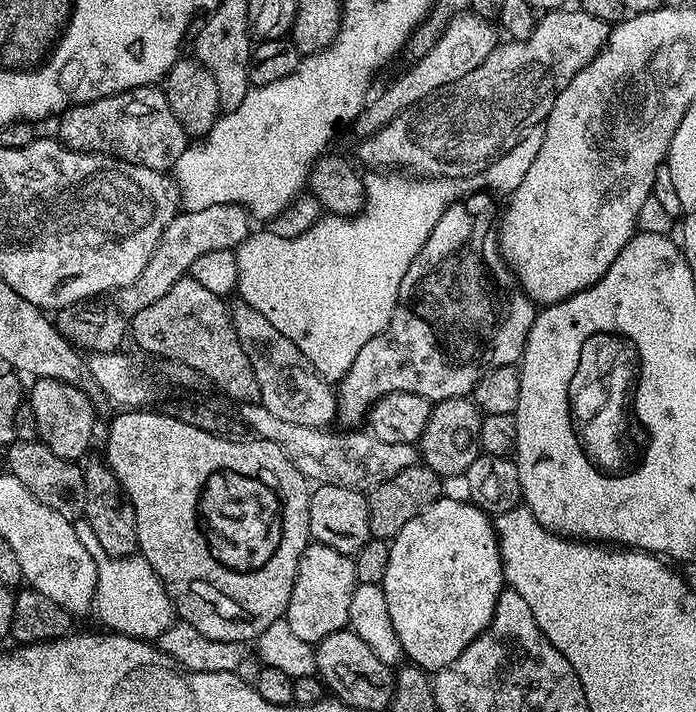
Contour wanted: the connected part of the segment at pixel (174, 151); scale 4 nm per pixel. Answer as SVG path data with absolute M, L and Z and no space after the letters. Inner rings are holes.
M159 87L131 88L129 92L119 92L117 96L107 96L91 100L85 104L75 104L61 112L60 135L61 144L65 144L75 152L97 152L103 156L113 156L115 160L125 160L155 172L167 173L175 169L178 158L188 148L190 137L185 132L182 122L174 118L174 110L170 110L170 102L166 102L166 94Z

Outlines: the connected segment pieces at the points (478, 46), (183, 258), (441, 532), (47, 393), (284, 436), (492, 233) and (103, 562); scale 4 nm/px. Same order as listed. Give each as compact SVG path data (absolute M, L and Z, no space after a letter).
M475 11L463 12L434 42L434 50L426 54L421 60L413 60L407 66L408 69L389 86L385 92L380 92L376 97L369 99L361 107L360 115L354 121L357 137L373 136L382 126L389 124L398 114L402 114L407 108L412 108L418 102L422 102L428 96L433 96L439 88L450 86L458 82L458 78L466 78L470 70L478 70L486 58L490 58L492 51L496 49L498 43L498 28L495 23L483 20L480 16L475 16Z
M219 204L206 206L206 210L181 211L166 226L150 262L146 262L146 270L142 270L135 284L115 293L116 307L125 314L146 310L146 306L162 298L174 282L185 279L191 273L194 261L202 258L202 254L210 254L210 250L235 250L249 235L250 213L240 204Z
M441 498L418 518L410 518L388 549L390 562L382 587L394 634L415 667L435 674L488 629L494 606L505 591L493 517L467 499Z
M54 378L33 379L31 384L30 403L34 418L38 421L40 443L54 450L58 458L73 462L83 461L89 455L88 447L92 444L92 435L96 432L98 419L96 407L90 402L90 398L82 390Z
M244 402L239 408L241 418L256 431L253 433L261 440L274 442L274 446L278 446L288 455L290 462L294 462L304 479L316 486L346 486L367 494L382 486L382 482L390 482L390 478L418 463L416 444L382 442L368 430L332 432L323 428L298 426L298 422L286 422L278 418L278 414L270 414L270 410L259 402Z
M476 190L471 194L473 196L466 197L467 195L465 195L463 198L453 200L452 205L442 214L442 218L438 218L438 226L434 226L434 230L430 230L430 238L426 238L426 246L422 246L418 258L414 258L410 270L406 270L406 278L402 278L402 286L396 295L396 309L390 318L390 322L382 332L379 332L374 338L370 338L370 342L366 342L366 346L362 346L362 350L358 350L358 358L354 358L354 366L350 366L350 370L339 380L338 391L336 392L336 410L339 423L344 423L341 425L363 425L372 405L391 392L413 392L419 396L425 396L433 402L449 400L455 396L468 396L475 388L476 383L487 372L498 366L515 365L524 355L530 326L536 321L538 308L520 287L516 272L510 267L509 261L505 259L504 252L501 251L501 233L498 231L496 204L491 200L493 197L484 190Z
M93 547L96 563L96 598L94 613L105 624L105 629L122 636L133 636L149 642L159 641L160 635L174 622L174 605L158 574L139 554L111 556Z

